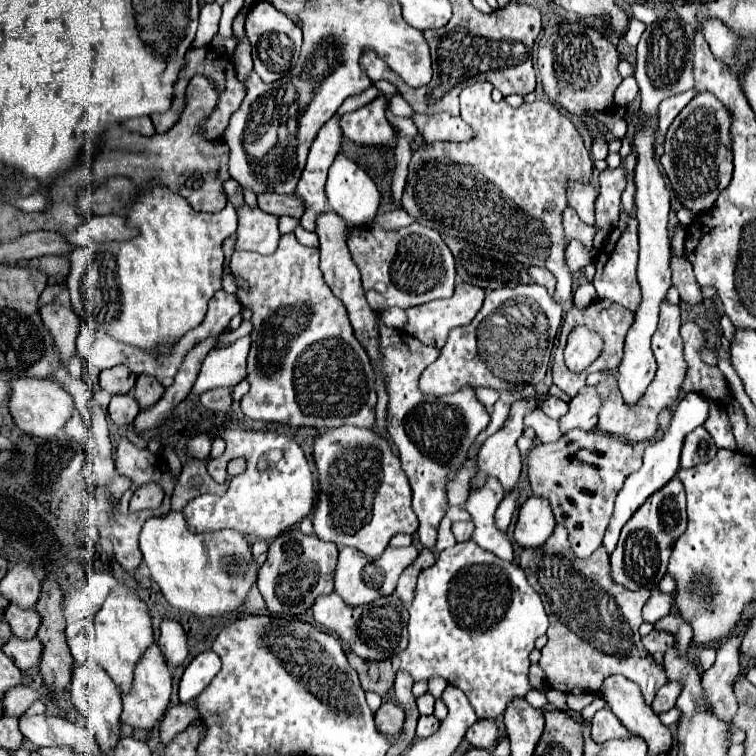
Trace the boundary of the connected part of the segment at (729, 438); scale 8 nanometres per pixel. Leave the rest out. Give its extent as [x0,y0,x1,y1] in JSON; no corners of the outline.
[703,401,735,449]

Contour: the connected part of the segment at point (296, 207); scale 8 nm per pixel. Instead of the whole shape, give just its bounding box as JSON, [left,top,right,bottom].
[257,193,303,217]

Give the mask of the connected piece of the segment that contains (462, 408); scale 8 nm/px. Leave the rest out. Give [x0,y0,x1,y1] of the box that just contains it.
[379,325,489,553]

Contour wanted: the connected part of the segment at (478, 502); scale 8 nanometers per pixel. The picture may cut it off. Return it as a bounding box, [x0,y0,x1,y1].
[465,477,513,561]

